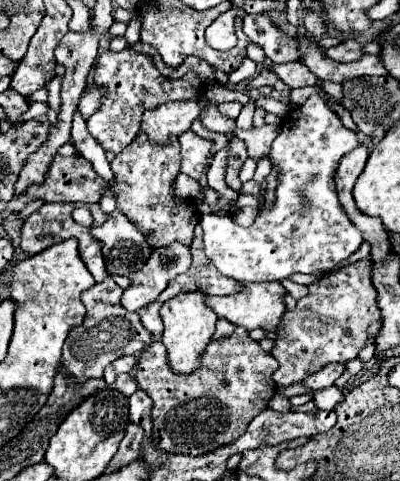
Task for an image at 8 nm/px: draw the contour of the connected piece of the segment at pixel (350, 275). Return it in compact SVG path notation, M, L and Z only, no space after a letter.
M359 259L321 277L307 285L309 293L297 301L295 309L283 313L283 319L275 329L277 339L273 341L275 347L271 351L279 361L279 369L273 375L273 381L279 387L301 381L327 363L355 359L365 343L379 335L383 325L377 307L377 289L371 281L371 265L373 261Z

